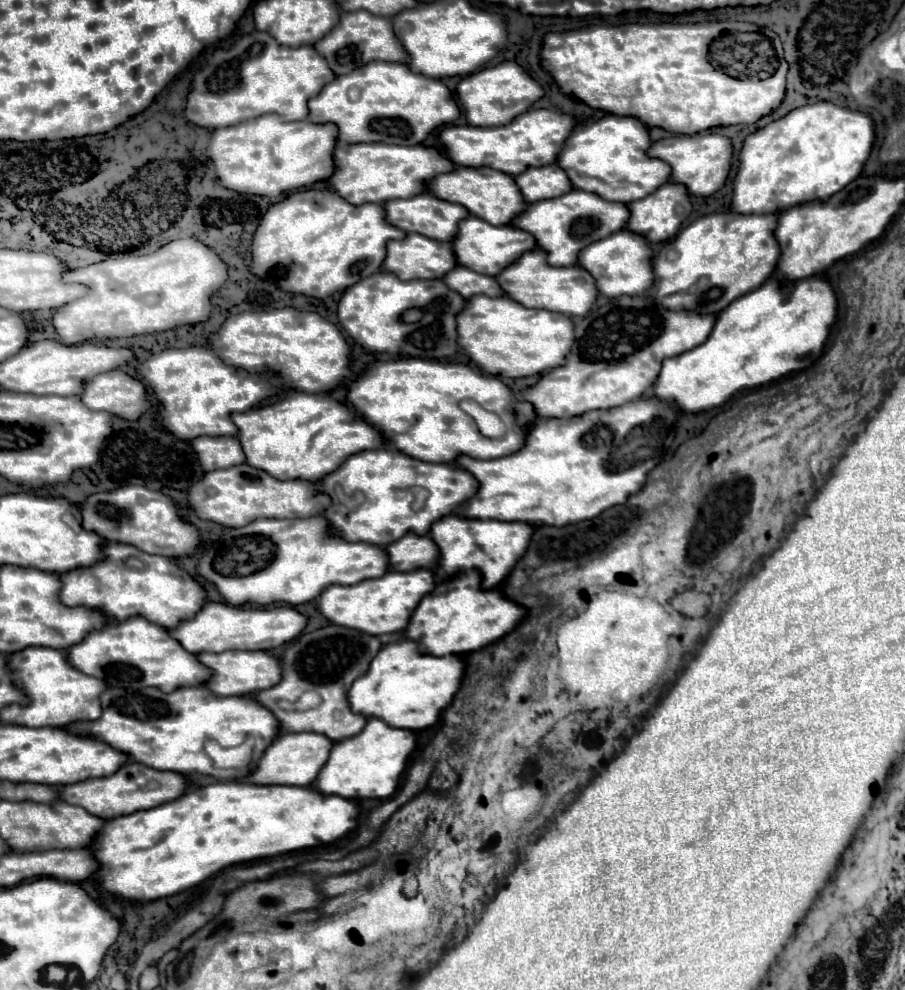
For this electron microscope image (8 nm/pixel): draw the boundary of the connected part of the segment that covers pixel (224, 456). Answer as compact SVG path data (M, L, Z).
M200 436L194 438L192 444L206 472L246 462L244 450L240 448L240 440L236 436Z

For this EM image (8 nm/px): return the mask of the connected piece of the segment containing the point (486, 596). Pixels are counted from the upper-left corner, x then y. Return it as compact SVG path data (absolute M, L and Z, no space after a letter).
M470 570L444 580L442 592L440 586L436 586L430 594L422 598L410 618L410 626L406 628L404 638L418 642L424 654L470 654L512 632L524 616L524 606L506 598L500 588L484 590L482 574L478 570Z

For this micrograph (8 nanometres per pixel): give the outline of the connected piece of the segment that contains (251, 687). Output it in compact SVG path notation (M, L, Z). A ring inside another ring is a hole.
M220 652L220 654L198 654L198 660L214 670L212 678L206 682L206 688L210 688L216 696L250 696L260 690L272 688L282 680L282 668L278 658L274 658L268 652Z

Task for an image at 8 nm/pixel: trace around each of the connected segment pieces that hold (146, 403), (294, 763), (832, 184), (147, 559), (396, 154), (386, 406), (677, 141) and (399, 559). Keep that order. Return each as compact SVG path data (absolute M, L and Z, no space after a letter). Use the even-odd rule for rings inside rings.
M122 370L94 376L86 382L80 398L92 410L106 410L126 420L138 420L152 408L142 380L132 378Z
M282 732L264 752L258 768L244 780L260 786L308 786L312 784L312 780L316 780L316 772L324 768L324 760L328 760L328 748L332 748L332 744L334 740L328 740L328 736L320 736L316 732Z
M832 102L800 106L744 140L732 208L740 214L766 214L810 200L828 200L862 172L872 144L874 120L868 114Z
M106 544L104 552L106 552L104 562L98 562L98 564L88 566L88 568L76 568L76 570L66 572L66 574L60 576L60 580L62 580L60 598L66 606L102 608L102 612L108 618L114 618L114 620L120 620L120 622L128 620L132 616L144 616L148 622L164 626L166 630L176 628L184 620L190 620L204 606L204 602L206 602L204 586L200 582L196 582L184 568L180 568L170 558L140 552L138 548L134 548L130 544Z
M350 144L334 150L336 170L330 186L350 204L378 202L384 204L394 198L412 198L426 192L426 184L444 172L452 172L456 164L448 160L438 148L428 146L396 146L396 144Z
M422 358L374 362L350 386L348 402L382 432L388 444L394 444L394 448L408 456L416 456L416 460L432 464L452 464L460 456L490 460L518 452L526 440L526 430L518 426L514 408L518 398L512 388L500 378L480 374L466 364ZM466 398L474 398L486 410L498 414L506 424L506 434L502 438L482 436L474 420L458 406Z
M722 134L670 136L654 142L650 148L650 156L668 162L672 166L672 182L684 182L692 196L710 196L724 186L730 174L732 140Z
M408 532L404 538L392 542L386 548L390 556L390 568L398 572L428 568L434 570L440 560L440 550L430 536L416 536Z

